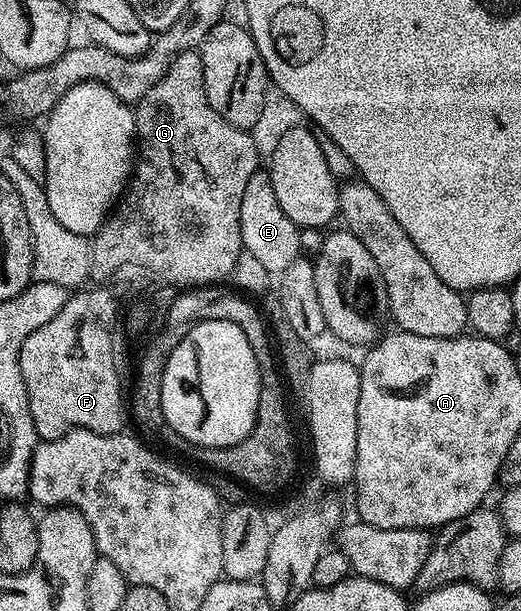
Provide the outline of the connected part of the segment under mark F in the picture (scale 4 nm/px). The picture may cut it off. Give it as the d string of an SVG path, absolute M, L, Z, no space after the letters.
M83 287L68 296L65 307L45 327L37 327L25 339L21 375L39 441L52 441L70 429L118 433L124 428L125 385L116 383L115 373L111 373L112 337L107 337L107 325L111 325L107 287Z

